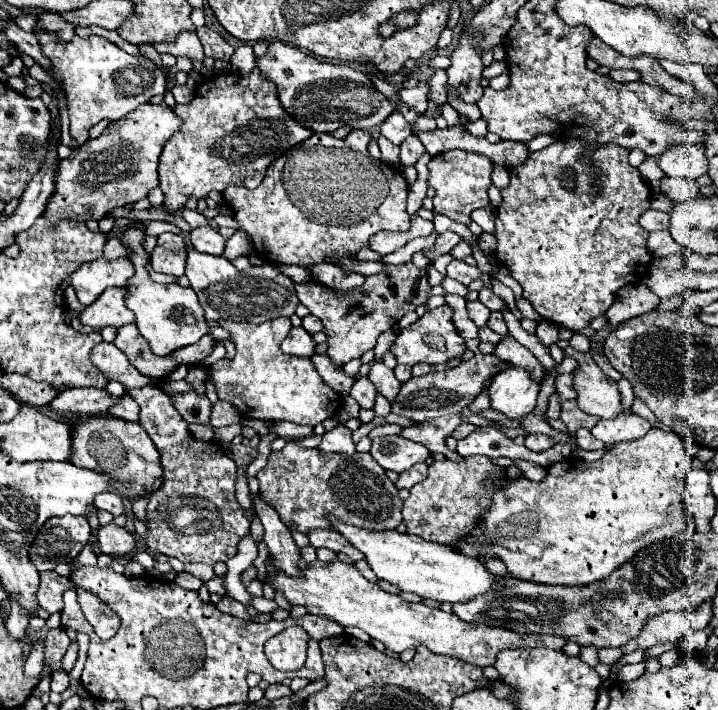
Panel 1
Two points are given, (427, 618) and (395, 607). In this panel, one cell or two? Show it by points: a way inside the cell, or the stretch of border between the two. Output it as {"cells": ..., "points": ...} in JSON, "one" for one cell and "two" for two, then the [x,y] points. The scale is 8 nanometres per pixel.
{"cells":"one","points":[[411,623]]}

